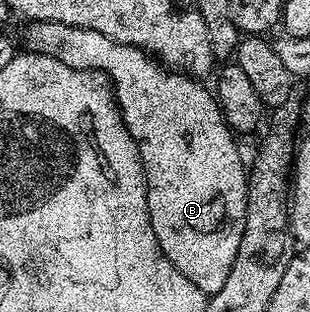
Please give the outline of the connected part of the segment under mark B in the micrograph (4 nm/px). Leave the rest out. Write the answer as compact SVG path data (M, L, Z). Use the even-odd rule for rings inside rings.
M36 21L28 26L25 43L30 52L55 57L71 69L100 71L109 76L121 119L139 149L145 170L149 220L151 229L155 229L159 249L163 249L167 261L171 261L171 265L175 265L175 269L179 269L179 273L183 273L183 277L205 296L218 293L226 284L243 238L247 163L241 160L241 151L233 140L236 139L234 132L225 124L214 92L210 88L208 91L201 84L204 82L188 73L171 73L170 68L140 47L117 43L111 37L103 37L103 33L95 33L95 29Z

